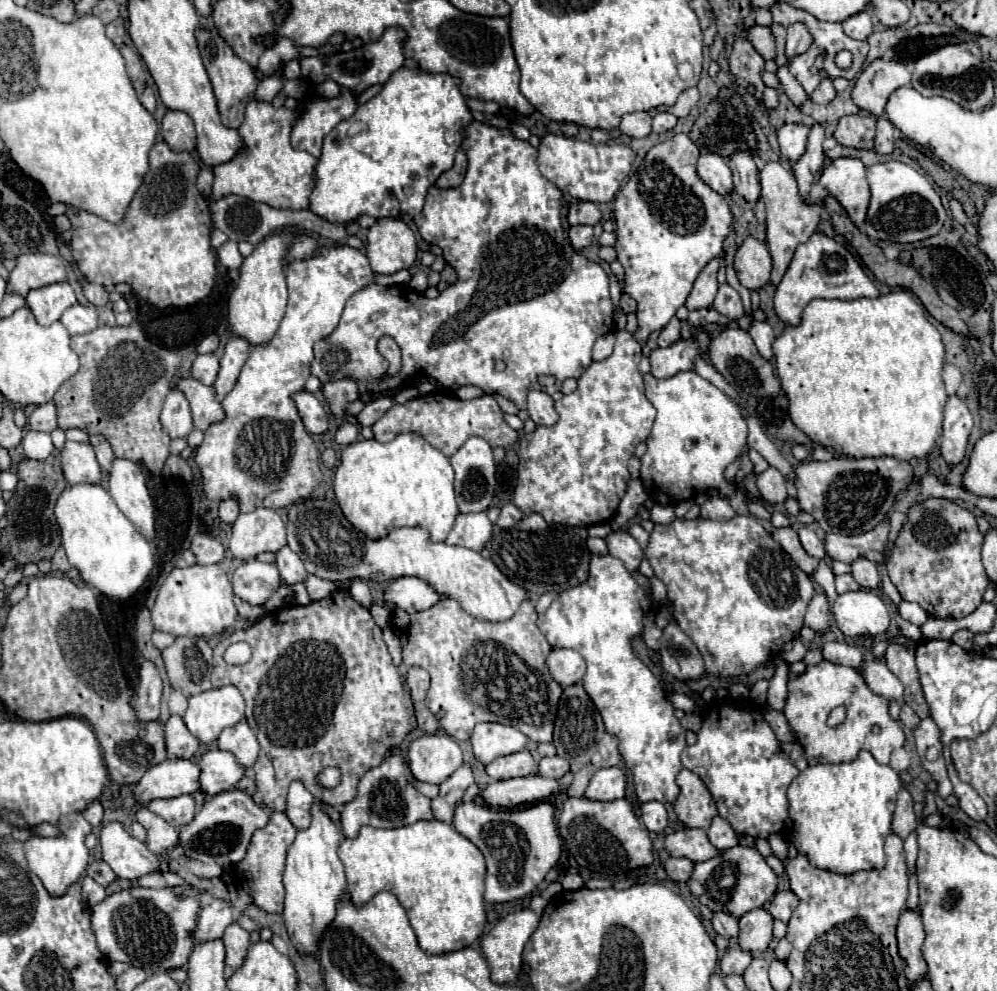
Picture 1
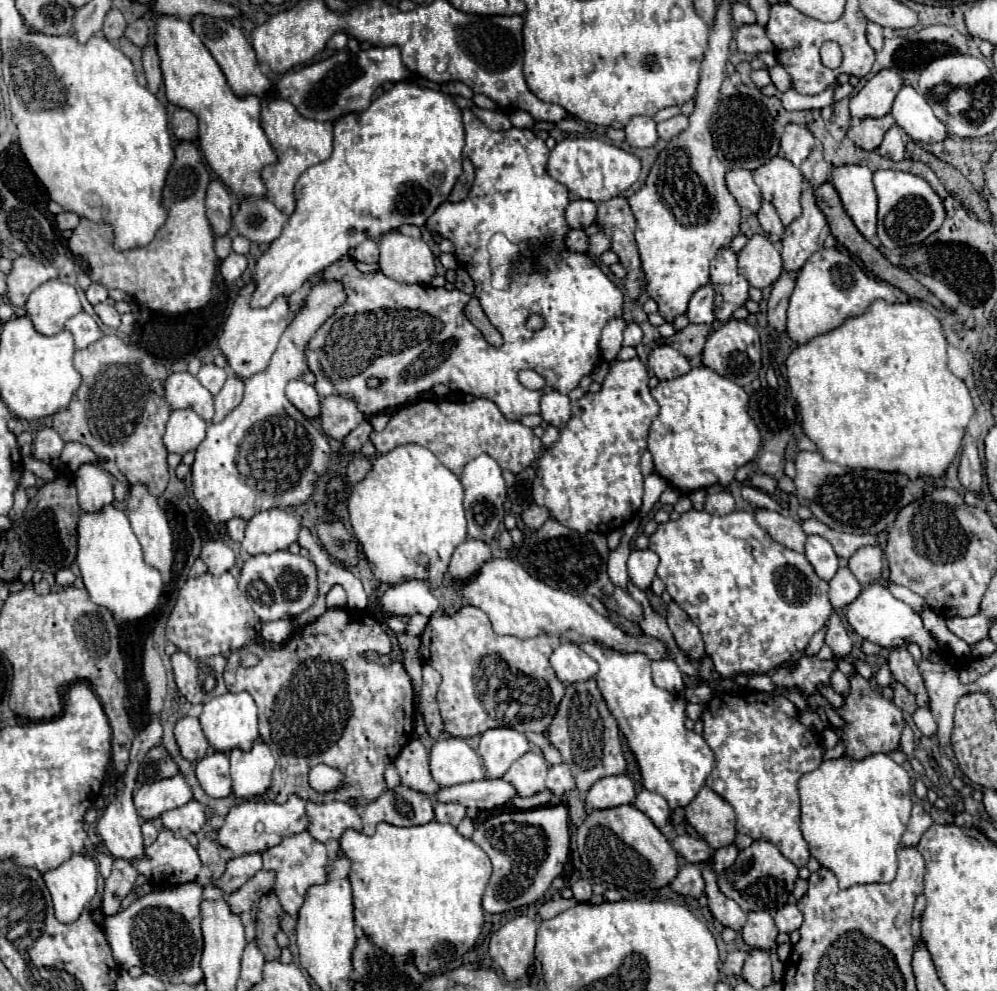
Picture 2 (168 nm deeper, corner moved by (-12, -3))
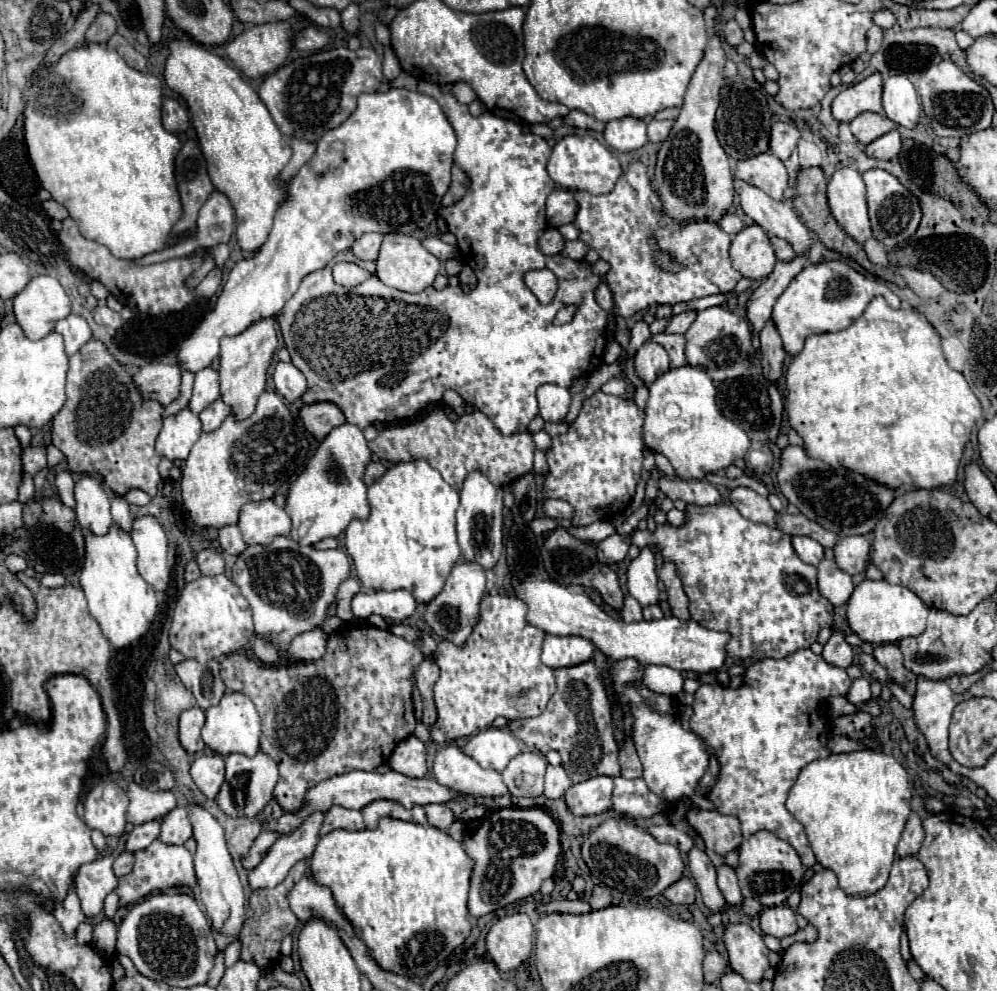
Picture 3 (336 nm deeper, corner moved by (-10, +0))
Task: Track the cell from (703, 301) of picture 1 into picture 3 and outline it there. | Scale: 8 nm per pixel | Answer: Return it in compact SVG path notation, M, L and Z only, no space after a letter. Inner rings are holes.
M683 311L683 313L679 313L679 315L673 315L671 319L669 319L669 325L667 325L667 333L685 333L687 329L689 329L689 325L695 321L695 311Z

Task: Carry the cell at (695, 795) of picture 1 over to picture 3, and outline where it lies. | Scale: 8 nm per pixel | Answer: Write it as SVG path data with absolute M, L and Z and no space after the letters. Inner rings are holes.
M691 809L687 813L687 821L693 829L697 829L701 839L705 841L705 847L717 855L735 851L743 841L737 817L721 815L719 811Z

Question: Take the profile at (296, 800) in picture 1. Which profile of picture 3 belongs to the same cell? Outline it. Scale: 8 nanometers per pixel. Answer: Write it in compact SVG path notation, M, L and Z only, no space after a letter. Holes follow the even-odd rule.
M333 805L327 811L327 815L325 815L325 823L321 827L321 835L327 835L327 833L331 833L335 829L347 829L347 831L361 831L361 829L365 829L361 811Z

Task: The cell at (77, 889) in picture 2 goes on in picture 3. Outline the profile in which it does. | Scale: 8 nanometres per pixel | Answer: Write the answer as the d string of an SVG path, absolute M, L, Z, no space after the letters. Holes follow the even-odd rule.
M71 887L69 895L67 895L67 899L65 899L63 903L55 905L55 913L53 913L53 915L55 915L55 919L59 921L59 925L63 927L65 935L73 937L75 931L77 931L77 927L79 927L79 923L85 921L85 915L83 915L83 911L81 911L79 897L77 897L77 893L75 893L75 887Z

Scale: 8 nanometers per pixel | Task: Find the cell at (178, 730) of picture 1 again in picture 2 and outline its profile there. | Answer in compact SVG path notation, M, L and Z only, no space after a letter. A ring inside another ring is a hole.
M191 716L179 718L175 726L175 738L183 758L189 762L199 762L209 750L209 742L203 736L197 718L191 718Z

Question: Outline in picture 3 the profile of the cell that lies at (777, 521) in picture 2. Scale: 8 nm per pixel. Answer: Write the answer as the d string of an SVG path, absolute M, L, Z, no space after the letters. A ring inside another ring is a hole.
M735 487L729 491L729 501L731 505L737 507L737 511L755 523L765 523L769 527L775 527L777 513L769 507L769 501L755 493L749 487Z

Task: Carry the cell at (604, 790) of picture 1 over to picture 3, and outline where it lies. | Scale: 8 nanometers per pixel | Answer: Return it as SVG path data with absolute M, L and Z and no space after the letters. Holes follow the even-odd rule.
M593 777L571 785L565 793L565 803L573 815L597 815L611 809L611 793L611 777Z

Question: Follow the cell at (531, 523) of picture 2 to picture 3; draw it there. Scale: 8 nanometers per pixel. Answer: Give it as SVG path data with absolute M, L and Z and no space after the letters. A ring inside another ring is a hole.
M547 499L543 505L545 517L553 519L571 519L573 517L573 507L561 499Z

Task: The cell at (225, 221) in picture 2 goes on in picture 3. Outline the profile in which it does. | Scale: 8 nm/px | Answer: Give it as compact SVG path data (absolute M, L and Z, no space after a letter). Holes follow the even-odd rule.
M213 191L199 211L195 239L187 243L177 243L175 247L169 247L159 253L151 253L149 263L159 263L173 257L185 257L197 247L215 247L219 243L227 243L233 233L233 225L235 225L235 213L229 199L223 193Z

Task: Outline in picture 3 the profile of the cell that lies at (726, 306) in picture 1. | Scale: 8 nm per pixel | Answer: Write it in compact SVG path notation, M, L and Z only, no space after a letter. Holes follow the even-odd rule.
M631 161L621 179L607 195L591 195L587 191L573 193L577 215L573 225L579 229L579 239L599 253L611 269L605 279L613 293L613 317L631 317L651 305L675 305L681 301L699 299L705 295L729 293L741 279L729 261L731 237L709 221L679 223L663 213L663 201L651 187L647 165ZM655 253L667 253L679 265L679 271L665 271L655 263Z

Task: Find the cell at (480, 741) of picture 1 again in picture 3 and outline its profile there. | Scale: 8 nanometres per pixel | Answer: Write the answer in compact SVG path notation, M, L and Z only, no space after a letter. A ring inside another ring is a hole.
M487 727L485 731L479 731L475 737L471 737L463 751L481 767L503 771L507 763L521 751L521 745L507 729Z

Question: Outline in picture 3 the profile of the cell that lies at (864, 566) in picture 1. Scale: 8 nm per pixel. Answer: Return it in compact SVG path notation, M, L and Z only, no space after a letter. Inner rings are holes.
M863 535L841 537L837 541L837 547L833 547L837 567L849 575L865 571L865 565L869 561L869 551L871 551L871 545Z

